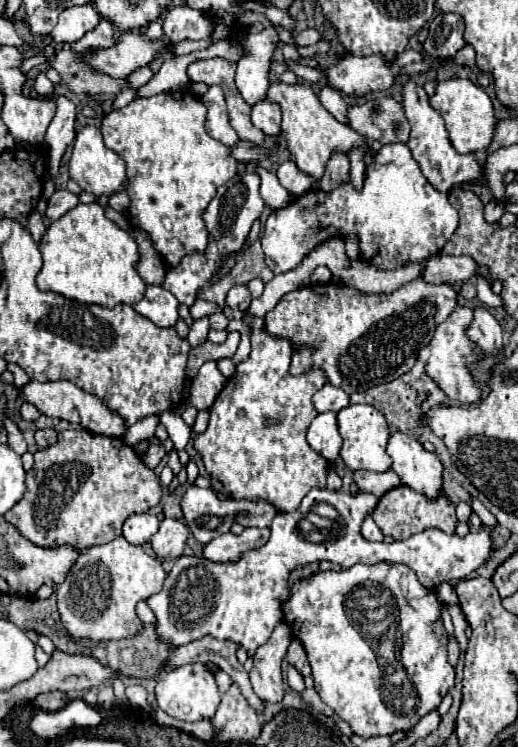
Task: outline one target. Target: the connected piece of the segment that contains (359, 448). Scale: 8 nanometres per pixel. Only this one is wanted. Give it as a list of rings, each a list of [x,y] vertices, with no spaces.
[[[350,404],[348,408],[338,412],[338,426],[340,426],[340,436],[344,440],[340,458],[350,470],[374,470],[374,472],[384,472],[390,468],[392,460],[386,454],[386,442],[390,436],[390,426],[384,420],[382,412],[378,412],[374,406],[368,404]]]

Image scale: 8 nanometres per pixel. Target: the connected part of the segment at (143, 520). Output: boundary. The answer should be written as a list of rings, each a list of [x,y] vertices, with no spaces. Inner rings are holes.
[[[144,512],[144,514],[132,514],[126,522],[124,522],[124,538],[130,544],[142,546],[146,542],[152,540],[152,536],[158,530],[158,518]]]

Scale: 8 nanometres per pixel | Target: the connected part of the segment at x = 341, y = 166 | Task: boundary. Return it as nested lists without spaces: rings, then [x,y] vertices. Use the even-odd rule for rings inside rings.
[[[334,152],[334,154],[330,156],[330,160],[326,162],[324,176],[320,178],[320,188],[322,188],[324,192],[330,192],[330,190],[334,190],[338,184],[348,182],[348,176],[350,176],[350,160],[348,160],[348,154],[344,154],[344,152]]]

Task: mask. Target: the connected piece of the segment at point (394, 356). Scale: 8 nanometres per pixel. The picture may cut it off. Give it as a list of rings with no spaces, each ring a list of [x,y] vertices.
[[[422,278],[412,280],[410,284],[400,286],[396,292],[382,296],[364,296],[358,290],[348,288],[346,284],[328,282],[328,284],[302,286],[298,290],[288,292],[278,302],[278,306],[264,316],[266,322],[264,328],[272,336],[290,338],[292,342],[298,344],[298,352],[294,354],[290,366],[292,374],[302,374],[312,366],[316,366],[326,372],[330,384],[342,388],[346,394],[354,394],[354,392],[366,392],[372,386],[386,384],[406,374],[414,366],[418,352],[432,340],[436,326],[442,324],[456,306],[458,306],[458,292],[452,284],[430,284],[424,282]]]

